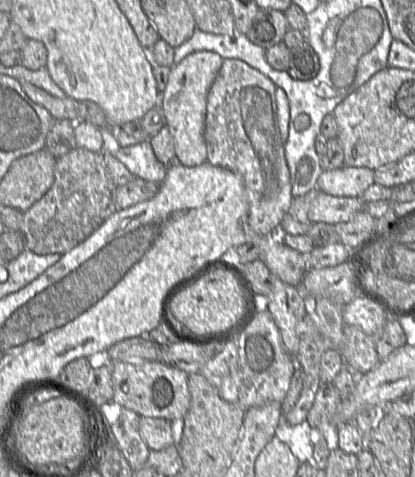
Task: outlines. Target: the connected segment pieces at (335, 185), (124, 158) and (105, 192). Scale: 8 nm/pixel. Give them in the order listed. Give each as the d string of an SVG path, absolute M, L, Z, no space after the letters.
M345 165L338 169L323 171L318 178L317 188L332 196L361 197L373 184L374 170Z
M149 140L129 147L115 148L113 156L137 178L161 183L166 177L167 166L156 158Z
M75 148L57 158L51 188L23 212L19 232L23 235L26 249L39 255L71 251L118 211L115 190L103 153Z

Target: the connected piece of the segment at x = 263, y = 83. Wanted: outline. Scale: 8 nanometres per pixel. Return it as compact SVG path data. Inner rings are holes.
M224 59L206 105L207 161L241 177L249 202L248 224L260 235L280 227L293 200L285 143L278 123L276 88L271 79L244 61Z

